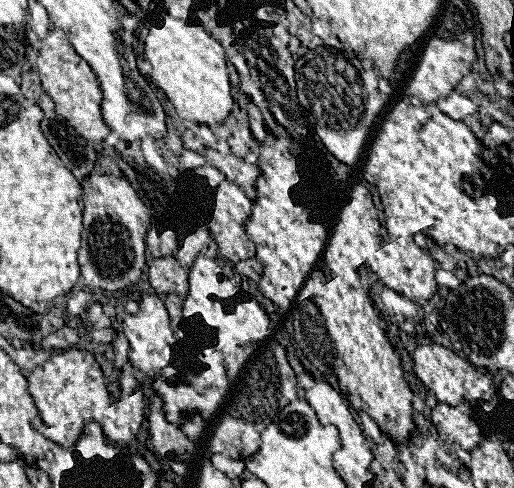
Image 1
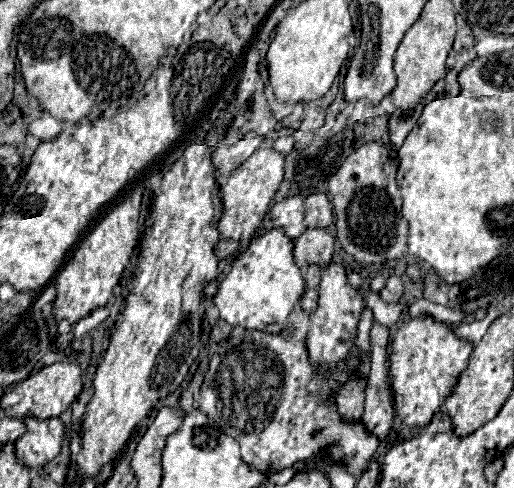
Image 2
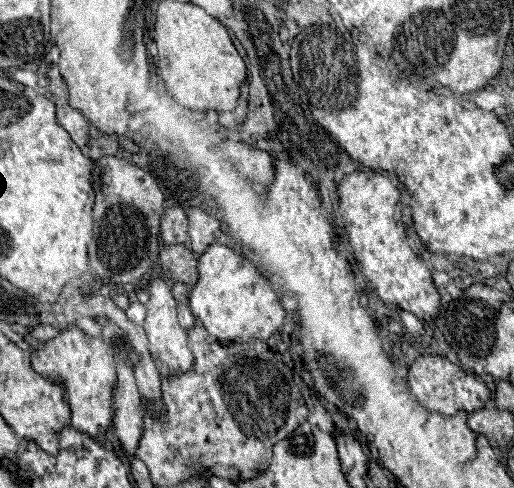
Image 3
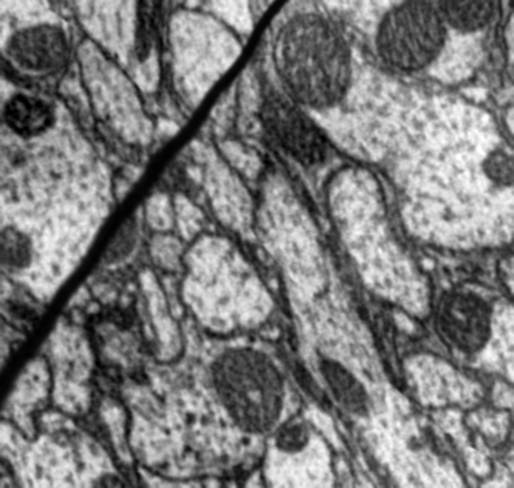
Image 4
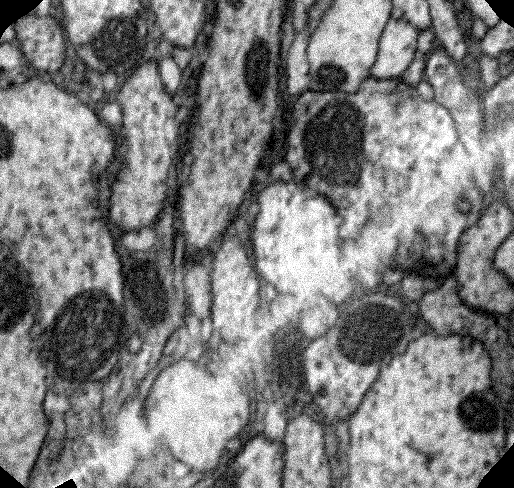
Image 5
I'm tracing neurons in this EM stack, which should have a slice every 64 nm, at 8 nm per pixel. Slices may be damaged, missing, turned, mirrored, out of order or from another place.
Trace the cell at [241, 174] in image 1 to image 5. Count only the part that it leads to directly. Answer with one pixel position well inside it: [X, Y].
[198, 292]

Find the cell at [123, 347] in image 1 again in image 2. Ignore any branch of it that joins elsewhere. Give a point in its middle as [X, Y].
[377, 417]

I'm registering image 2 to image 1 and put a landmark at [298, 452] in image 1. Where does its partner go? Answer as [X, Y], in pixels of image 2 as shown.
[202, 467]

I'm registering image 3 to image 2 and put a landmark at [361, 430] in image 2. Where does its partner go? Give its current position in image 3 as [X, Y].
[150, 444]

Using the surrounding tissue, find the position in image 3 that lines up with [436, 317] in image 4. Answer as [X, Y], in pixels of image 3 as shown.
[448, 323]

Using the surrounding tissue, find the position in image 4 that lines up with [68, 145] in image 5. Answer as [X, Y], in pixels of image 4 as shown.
[445, 208]

